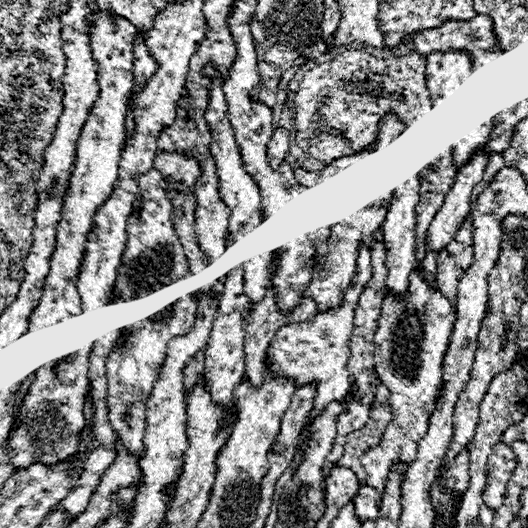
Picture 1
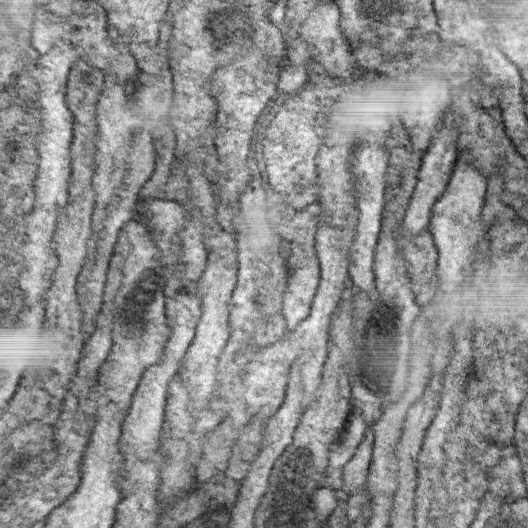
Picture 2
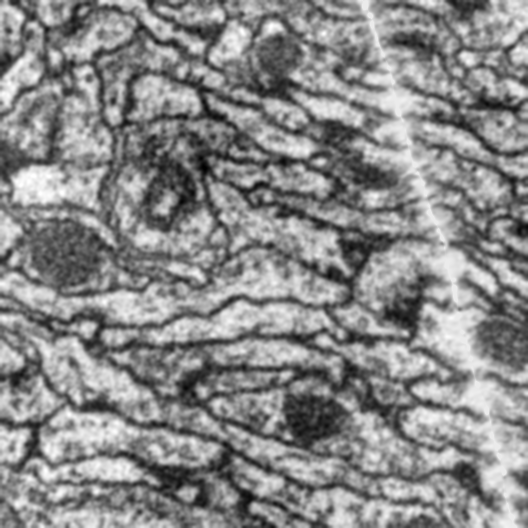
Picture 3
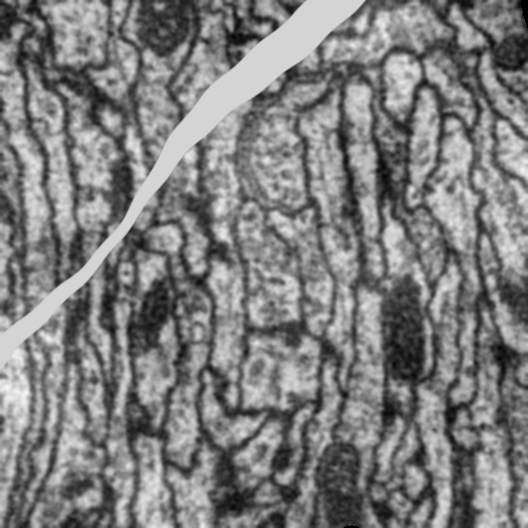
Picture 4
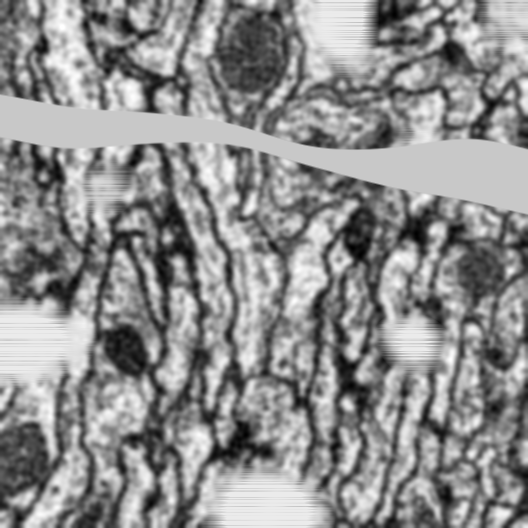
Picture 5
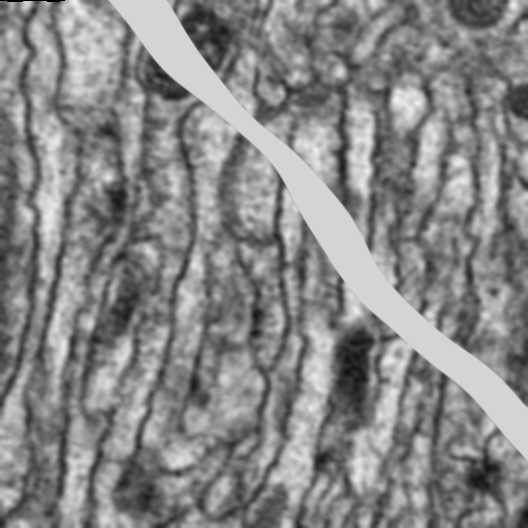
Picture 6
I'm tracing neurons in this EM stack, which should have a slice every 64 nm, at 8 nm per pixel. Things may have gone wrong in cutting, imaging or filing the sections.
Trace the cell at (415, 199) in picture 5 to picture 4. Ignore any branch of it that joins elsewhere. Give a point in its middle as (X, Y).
(403, 75)

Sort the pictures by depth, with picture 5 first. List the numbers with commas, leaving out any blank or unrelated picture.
5, 3, 1, 2, 4, 6

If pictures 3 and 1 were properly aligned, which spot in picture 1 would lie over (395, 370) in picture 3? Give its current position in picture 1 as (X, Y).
(212, 379)

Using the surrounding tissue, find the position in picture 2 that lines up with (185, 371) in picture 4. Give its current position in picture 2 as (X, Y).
(164, 351)

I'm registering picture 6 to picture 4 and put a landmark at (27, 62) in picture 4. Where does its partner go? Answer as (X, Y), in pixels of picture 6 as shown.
(33, 86)

